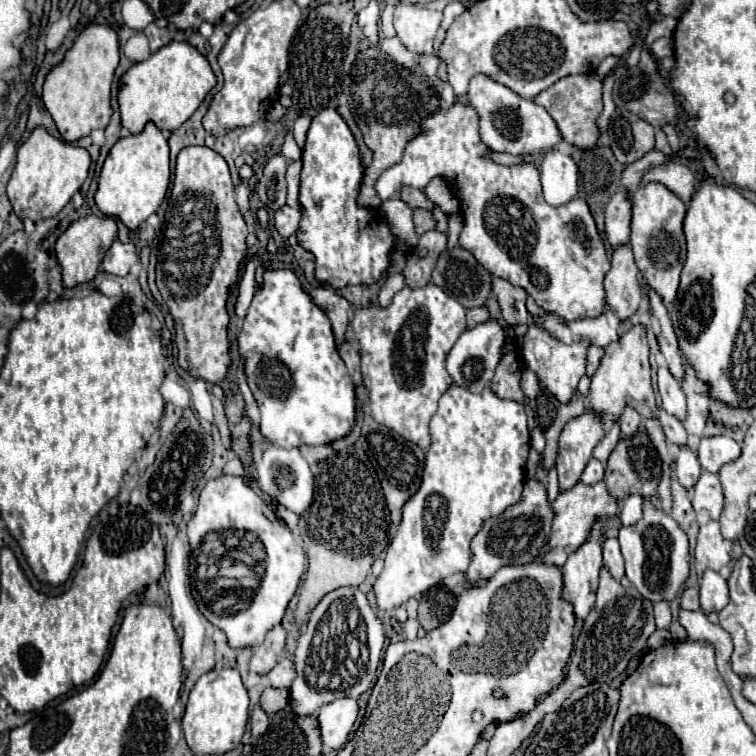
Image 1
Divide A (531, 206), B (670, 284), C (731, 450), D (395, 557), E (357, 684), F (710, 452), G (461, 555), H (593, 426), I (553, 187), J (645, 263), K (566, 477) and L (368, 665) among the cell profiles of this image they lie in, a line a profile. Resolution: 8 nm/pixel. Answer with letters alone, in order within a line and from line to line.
A
B J
C F
D G
E L
H K
I

